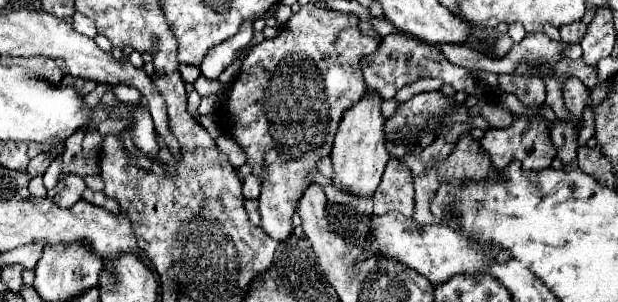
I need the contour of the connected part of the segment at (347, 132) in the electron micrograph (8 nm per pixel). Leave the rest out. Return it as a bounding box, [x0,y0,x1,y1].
[330,91,390,195]

